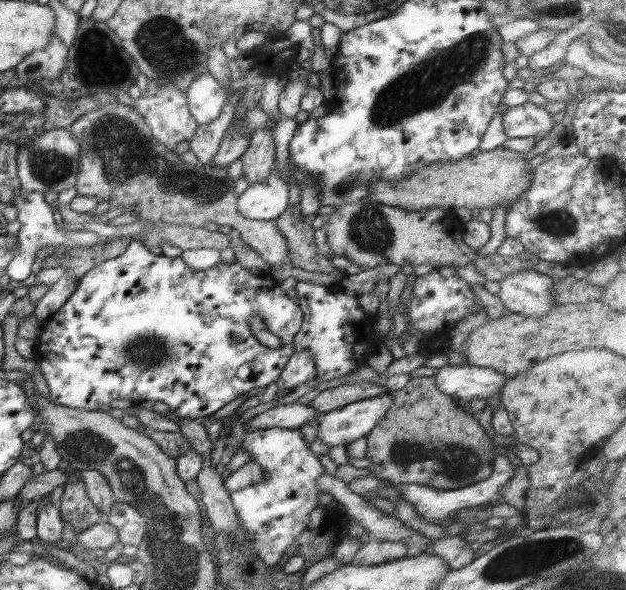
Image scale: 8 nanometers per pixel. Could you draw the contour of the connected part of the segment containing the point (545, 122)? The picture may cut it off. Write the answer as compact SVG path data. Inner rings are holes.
M530 101L522 106L509 107L503 115L504 132L510 139L542 138L554 126L552 114L544 107L536 106Z

